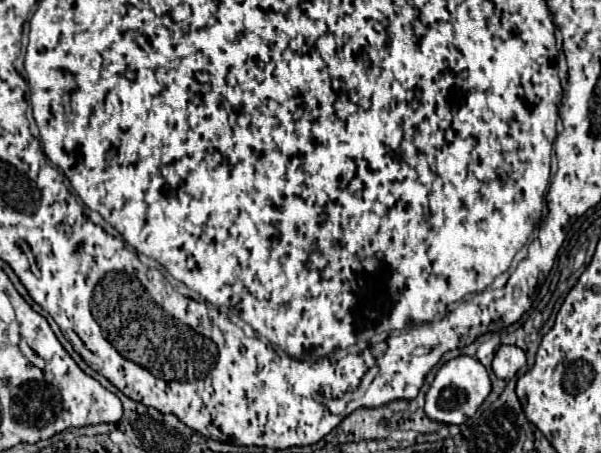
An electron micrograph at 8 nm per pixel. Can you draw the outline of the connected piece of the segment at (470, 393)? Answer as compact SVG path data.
M457 356L445 362L439 368L435 380L431 382L431 388L425 398L425 414L431 420L443 424L463 424L477 412L477 408L483 404L489 392L491 392L491 380L485 366L471 356Z

